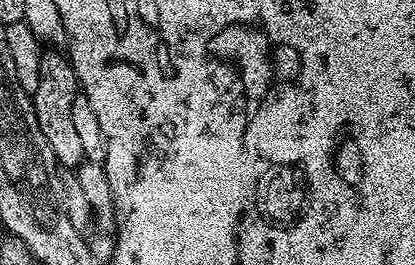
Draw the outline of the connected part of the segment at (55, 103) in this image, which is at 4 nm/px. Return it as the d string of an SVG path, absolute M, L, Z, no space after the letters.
M44 52L40 59L40 79L37 91L31 94L31 102L37 115L37 123L41 127L41 135L45 135L45 143L49 143L49 151L53 151L56 162L64 170L75 171L84 162L81 151L81 139L77 136L73 124L73 99L80 96L79 80L70 60L59 53Z

